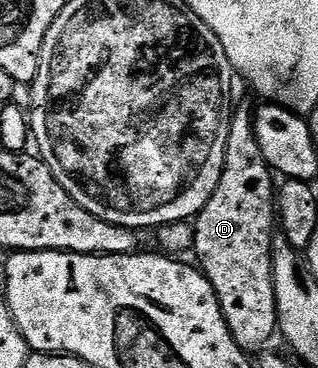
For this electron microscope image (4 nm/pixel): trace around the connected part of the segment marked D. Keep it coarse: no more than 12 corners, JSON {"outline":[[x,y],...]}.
{"outline":[[231,115],[192,252],[244,350],[278,332],[276,180]]}

